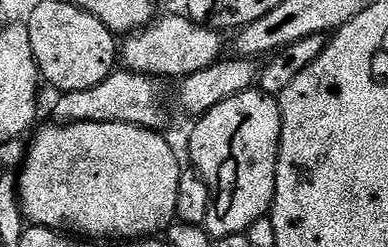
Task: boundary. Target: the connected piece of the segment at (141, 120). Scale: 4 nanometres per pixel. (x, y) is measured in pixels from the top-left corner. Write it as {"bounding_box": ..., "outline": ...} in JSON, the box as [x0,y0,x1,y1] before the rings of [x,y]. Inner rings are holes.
{"bounding_box":[55,69,167,129],"outline":[[[116,69],[101,85],[93,89],[65,91],[55,103],[55,115],[60,124],[64,123],[128,123],[134,127],[163,129],[167,123],[167,111],[163,108],[160,84],[154,78],[138,75],[136,71]]]}

